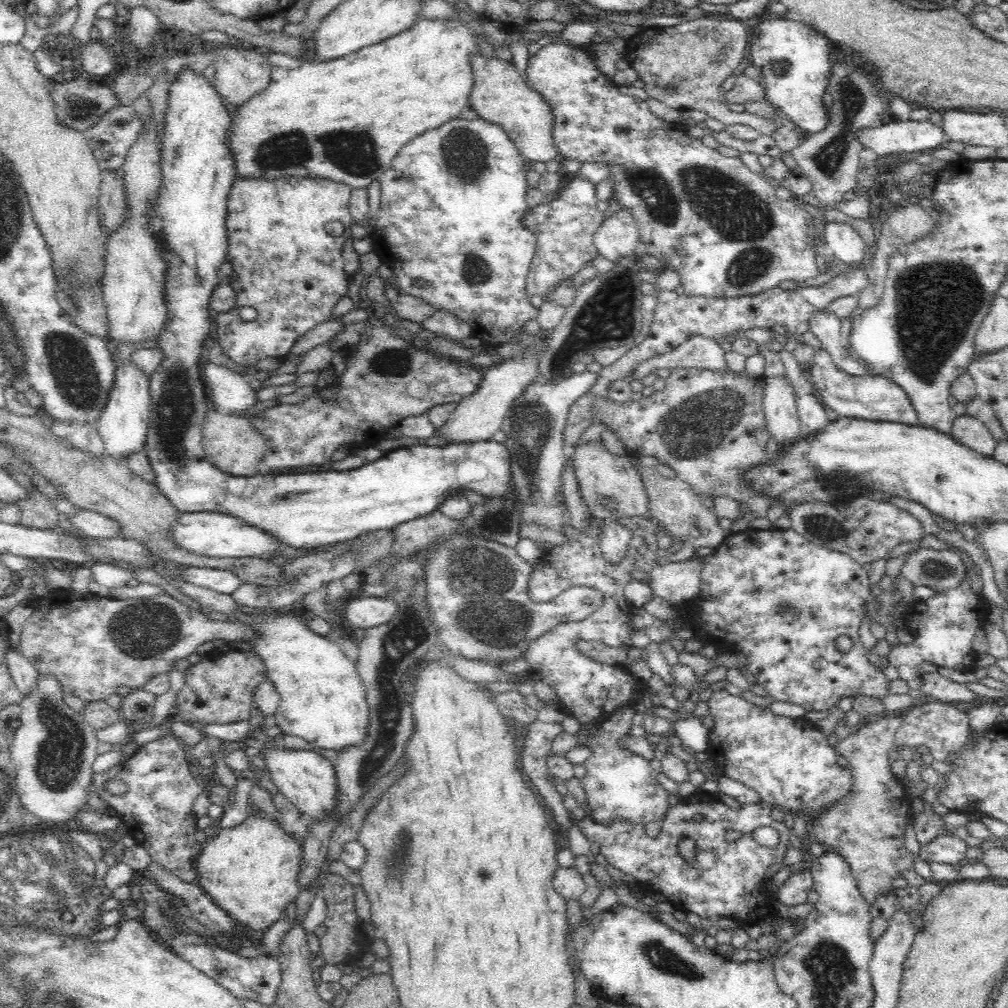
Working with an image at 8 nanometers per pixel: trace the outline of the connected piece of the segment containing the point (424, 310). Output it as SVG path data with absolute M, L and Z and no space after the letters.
M394 285L385 286L385 295L397 319L422 322L434 314L434 307L415 296L402 293Z

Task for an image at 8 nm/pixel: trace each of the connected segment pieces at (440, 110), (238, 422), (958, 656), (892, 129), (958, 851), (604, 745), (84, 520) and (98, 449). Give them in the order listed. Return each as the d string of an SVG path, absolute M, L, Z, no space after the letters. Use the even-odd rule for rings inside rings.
M418 15L415 23L408 30L399 32L398 35L360 48L360 50L351 52L346 56L324 60L324 62L302 62L287 54L265 52L268 62L271 64L270 84L260 94L248 98L246 104L238 106L237 114L232 116L232 124L228 128L228 134L224 136L228 147L230 147L234 165L236 165L236 179L256 178L256 176L262 176L262 178L280 178L280 176L300 176L300 178L304 178L304 176L314 176L314 178L346 183L352 189L370 186L374 180L378 181L384 172L391 167L394 157L409 140L460 116L460 112L468 105L470 92L472 92L472 86L474 86L470 54L479 52L478 48L479 44L476 37L474 37L474 31L468 26L466 20L426 19L426 17Z
M208 410L203 422L203 449L207 459L223 473L232 476L254 476L267 451L266 439L256 432L247 416Z
M950 545L950 550L958 554L965 563L965 572L963 581L956 588L936 591L933 596L926 600L915 600L912 604L907 604L903 610L902 619L904 626L907 627L914 637L913 642L891 647L888 655L890 666L894 666L898 671L898 679L908 682L919 677L917 670L923 662L931 662L936 666L954 668L962 672L971 672L975 667L978 658L972 648L972 641L979 625L987 621L987 604L980 590L972 587L972 574L976 572L976 564L971 562L971 558L966 551L960 547Z
M910 119L864 128L858 132L858 139L876 158L898 153L914 156L943 146L944 131L929 120Z
M954 834L939 835L932 842L921 846L918 856L926 863L943 862L944 864L953 864L959 867L965 862L965 852L968 847L969 845L964 840Z
M630 706L616 710L592 738L590 748L593 754L584 762L586 774L580 781L593 814L592 820L597 824L606 825L620 820L644 827L649 822L661 822L669 809L669 793L656 777L659 772L651 768L646 758L620 747L619 738L631 732L635 713Z
M78 509L75 515L70 515L70 524L81 530L85 536L92 539L111 539L120 537L120 526L107 516L97 512Z
M50 420L49 423L50 431L56 437L66 439L70 446L88 453L92 459L101 459L106 454L104 441L98 434L96 426L88 423L62 423L62 421L54 420Z

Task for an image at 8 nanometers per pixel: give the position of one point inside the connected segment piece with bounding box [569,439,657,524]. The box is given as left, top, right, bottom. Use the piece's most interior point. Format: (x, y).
(611, 487)

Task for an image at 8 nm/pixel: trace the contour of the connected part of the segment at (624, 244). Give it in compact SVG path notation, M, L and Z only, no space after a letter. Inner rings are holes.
M618 210L616 214L608 216L602 222L602 226L594 234L593 242L600 256L604 256L607 260L611 260L612 263L616 263L619 258L630 255L636 250L640 242L639 224L628 210Z

